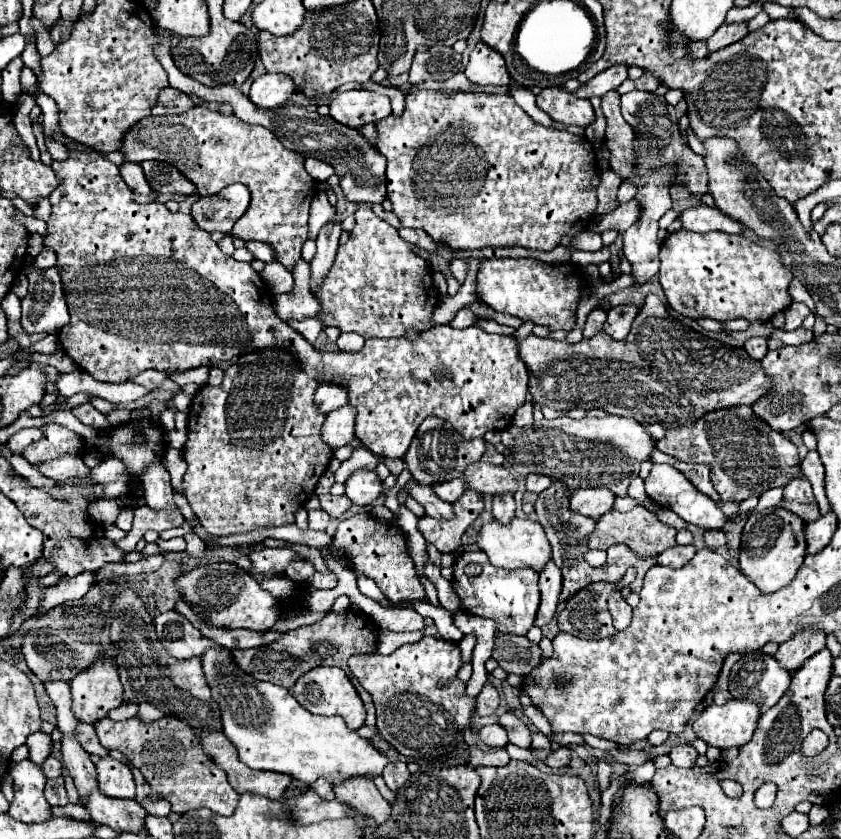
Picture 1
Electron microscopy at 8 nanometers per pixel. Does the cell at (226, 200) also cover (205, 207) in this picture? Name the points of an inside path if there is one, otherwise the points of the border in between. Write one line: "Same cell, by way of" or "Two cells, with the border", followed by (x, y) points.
Same cell, by way of (215, 204)

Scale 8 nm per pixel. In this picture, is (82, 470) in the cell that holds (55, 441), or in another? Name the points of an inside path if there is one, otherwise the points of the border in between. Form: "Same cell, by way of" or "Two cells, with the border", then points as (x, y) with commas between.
Two cells, with the border (34, 465), (37, 463), (46, 463), (47, 461), (58, 459), (60, 456), (67, 454), (82, 455)

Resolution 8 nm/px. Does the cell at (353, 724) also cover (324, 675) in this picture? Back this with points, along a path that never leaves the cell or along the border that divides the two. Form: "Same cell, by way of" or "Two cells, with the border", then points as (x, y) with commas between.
Same cell, by way of (343, 700)

